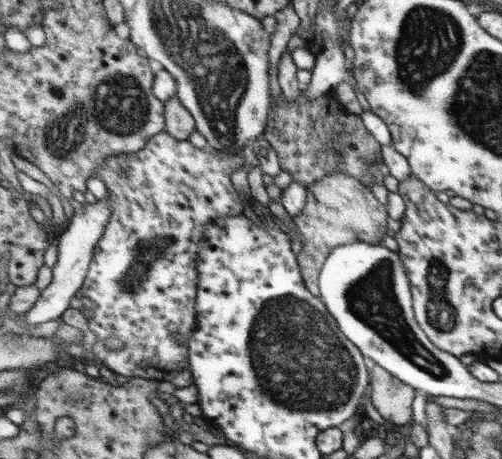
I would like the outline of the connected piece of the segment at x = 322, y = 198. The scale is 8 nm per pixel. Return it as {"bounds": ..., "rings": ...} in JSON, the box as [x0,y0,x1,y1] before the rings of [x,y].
{"bounds":[292,172,387,296],"rings":[[[345,172],[328,173],[318,181],[314,181],[308,187],[307,198],[303,210],[292,217],[293,222],[305,237],[302,244],[302,250],[299,252],[298,261],[302,265],[303,278],[306,279],[306,285],[309,287],[311,294],[321,296],[321,288],[319,287],[319,276],[323,265],[326,264],[327,257],[330,253],[339,248],[354,242],[372,242],[380,243],[387,236],[387,208],[378,197],[373,193],[371,187],[363,182],[359,182],[359,178],[354,175],[345,174]]]}

